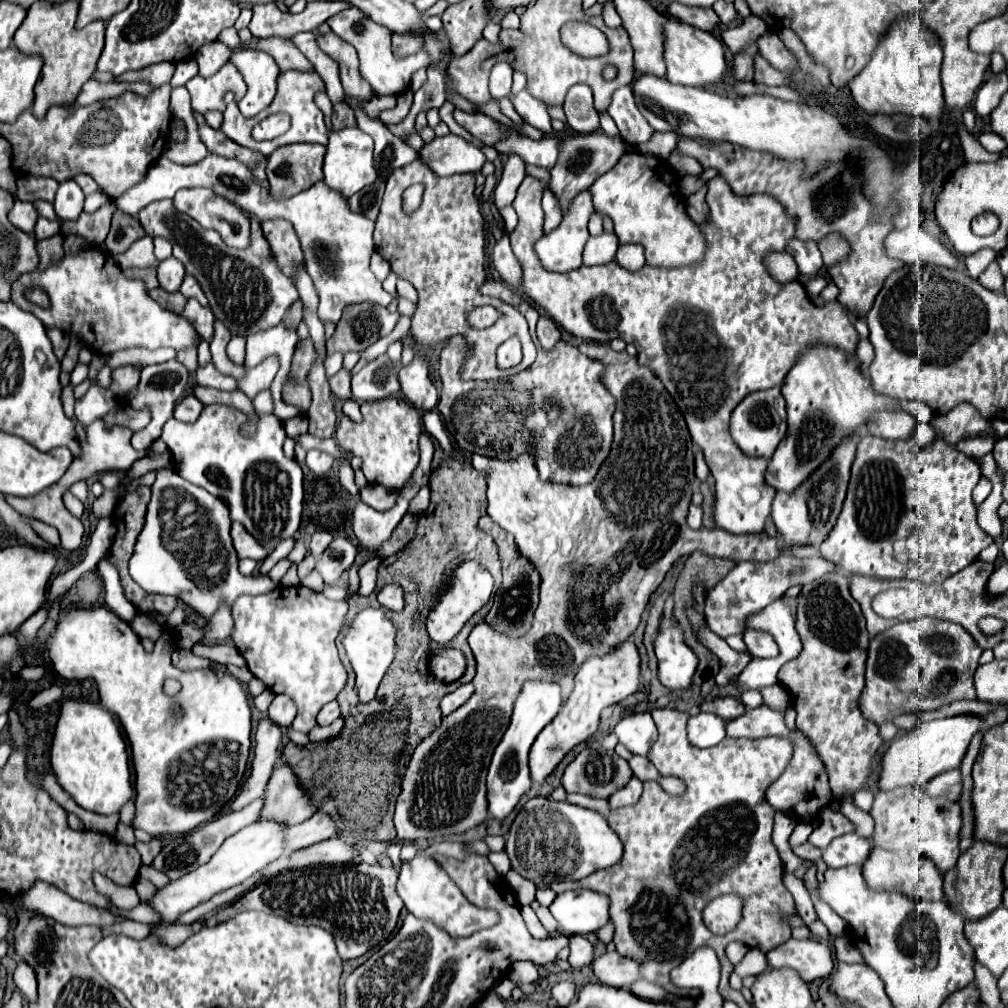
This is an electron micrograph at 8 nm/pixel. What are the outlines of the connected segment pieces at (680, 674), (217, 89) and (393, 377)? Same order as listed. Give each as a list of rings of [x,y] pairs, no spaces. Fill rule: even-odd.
[[[678,623],[660,627],[654,641],[658,657],[658,679],[668,689],[684,689],[690,685],[698,665],[698,657],[684,641],[684,631]]]
[[[226,63],[216,75],[204,79],[196,75],[186,83],[192,95],[192,109],[198,113],[206,113],[208,109],[218,109],[218,101],[224,97],[226,91],[236,93],[236,101],[240,101],[246,93],[244,79],[236,73],[232,63]]]
[[[386,357],[374,359],[352,377],[352,397],[360,403],[378,401],[400,393],[396,365]]]

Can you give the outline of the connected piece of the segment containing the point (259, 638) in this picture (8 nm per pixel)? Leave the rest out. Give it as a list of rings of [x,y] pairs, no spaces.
[[[278,587],[266,595],[236,599],[236,609],[232,609],[232,641],[254,677],[262,679],[270,691],[286,693],[296,701],[298,715],[292,723],[294,731],[310,733],[318,725],[318,711],[336,699],[346,685],[348,675],[334,643],[346,611],[346,601],[330,601],[308,587]]]

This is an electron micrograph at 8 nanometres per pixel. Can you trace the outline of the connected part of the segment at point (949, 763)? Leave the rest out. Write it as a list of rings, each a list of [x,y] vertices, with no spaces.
[[[972,713],[964,715],[954,715],[954,717],[944,717],[944,719],[934,719],[926,721],[920,727],[916,727],[910,733],[902,733],[896,737],[884,759],[882,759],[882,773],[880,773],[880,789],[896,789],[902,785],[926,785],[930,779],[936,775],[950,771],[950,769],[960,769],[960,763],[964,759],[964,753],[968,751],[968,745],[974,735],[982,733],[982,719]]]

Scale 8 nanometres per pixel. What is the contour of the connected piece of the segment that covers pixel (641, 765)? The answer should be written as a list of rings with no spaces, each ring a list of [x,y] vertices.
[[[634,755],[630,761],[630,767],[632,767],[632,773],[640,779],[640,781],[650,781],[650,779],[658,779],[658,771],[656,767],[646,759],[646,757],[640,757],[640,755]]]

